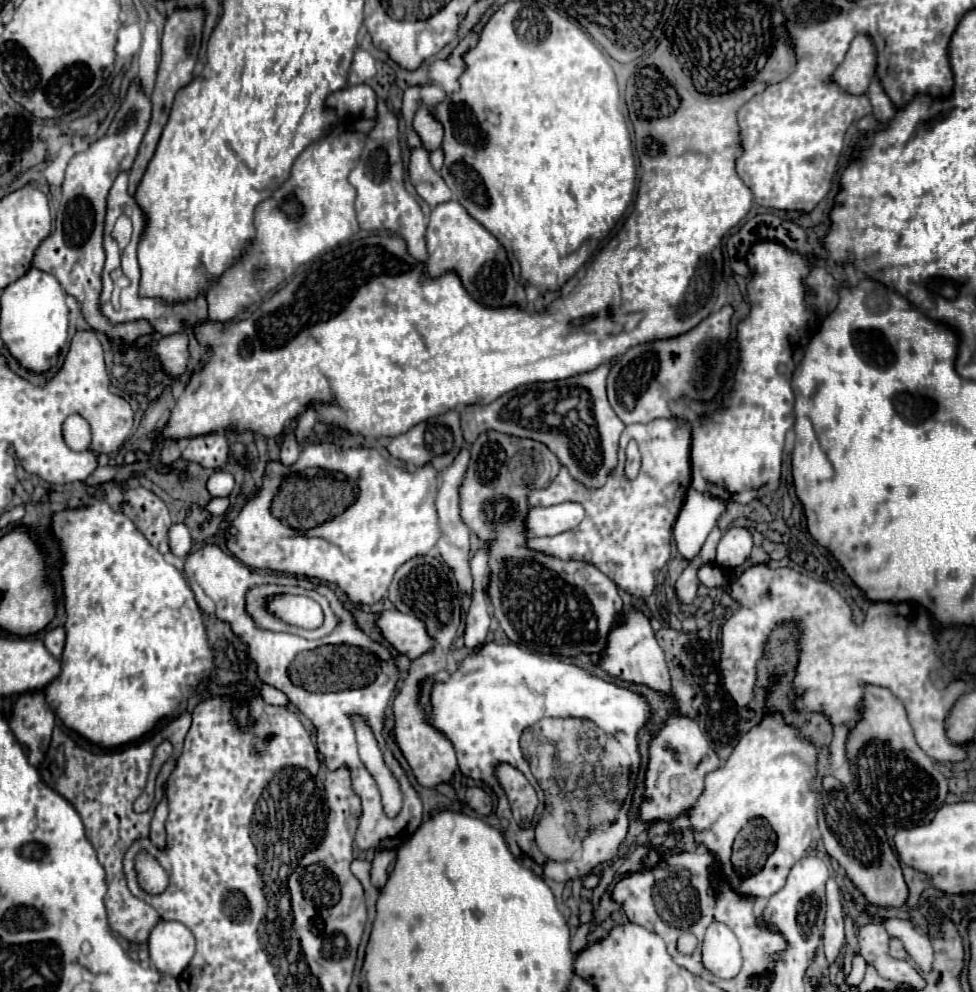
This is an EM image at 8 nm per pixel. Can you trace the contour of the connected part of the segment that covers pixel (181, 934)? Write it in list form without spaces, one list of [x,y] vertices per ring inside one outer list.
[[[158,922],[148,938],[150,962],[164,974],[180,976],[194,956],[194,934],[180,922]]]

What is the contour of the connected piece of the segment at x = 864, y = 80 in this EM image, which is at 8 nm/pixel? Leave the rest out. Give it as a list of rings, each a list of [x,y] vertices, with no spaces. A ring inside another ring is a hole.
[[[850,48],[844,62],[834,70],[830,82],[846,90],[848,94],[866,94],[870,80],[874,76],[876,54],[874,48]]]

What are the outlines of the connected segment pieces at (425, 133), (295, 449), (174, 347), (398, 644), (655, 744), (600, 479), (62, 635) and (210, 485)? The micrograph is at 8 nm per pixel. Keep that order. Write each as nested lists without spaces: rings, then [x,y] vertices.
[[[420,104],[418,106],[416,126],[418,126],[418,134],[422,136],[422,144],[424,144],[426,150],[438,150],[442,146],[444,126],[432,114],[432,108],[430,106],[426,106],[426,104]]]
[[[288,428],[286,434],[284,434],[284,442],[282,442],[282,448],[280,448],[280,462],[284,466],[292,466],[300,456],[300,444],[296,442],[296,436],[294,436],[294,430]]]
[[[170,334],[164,336],[162,340],[156,340],[150,344],[150,350],[158,356],[162,368],[172,374],[178,376],[186,370],[188,364],[188,338],[186,334]]]
[[[382,612],[378,626],[382,628],[386,640],[410,660],[416,660],[422,654],[430,652],[436,644],[436,640],[428,634],[424,622],[410,614]]]
[[[670,716],[666,726],[650,744],[650,764],[646,772],[646,792],[640,806],[642,820],[674,820],[680,814],[686,814],[698,802],[704,792],[704,776],[720,768],[722,760],[710,748],[708,740],[702,736],[696,722],[686,716]]]
[[[610,364],[592,372],[576,374],[558,382],[536,382],[520,386],[492,404],[472,404],[462,408],[462,430],[466,442],[474,442],[482,432],[500,430],[504,434],[544,442],[568,468],[570,476],[590,490],[602,488],[618,464],[618,438],[624,430],[606,398],[606,376]]]
[[[62,626],[52,628],[52,630],[46,632],[46,636],[44,636],[44,644],[46,644],[48,652],[50,652],[54,658],[60,658],[60,656],[62,656],[64,640],[66,640],[66,632],[64,632]]]
[[[217,470],[207,481],[207,490],[213,497],[228,497],[234,486],[235,480],[230,473]]]

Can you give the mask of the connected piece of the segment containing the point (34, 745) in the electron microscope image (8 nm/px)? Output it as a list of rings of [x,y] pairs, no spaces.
[[[42,692],[22,694],[16,700],[10,716],[10,728],[16,740],[26,746],[30,764],[38,766],[40,758],[44,758],[48,750],[54,728],[54,714],[48,708]]]

